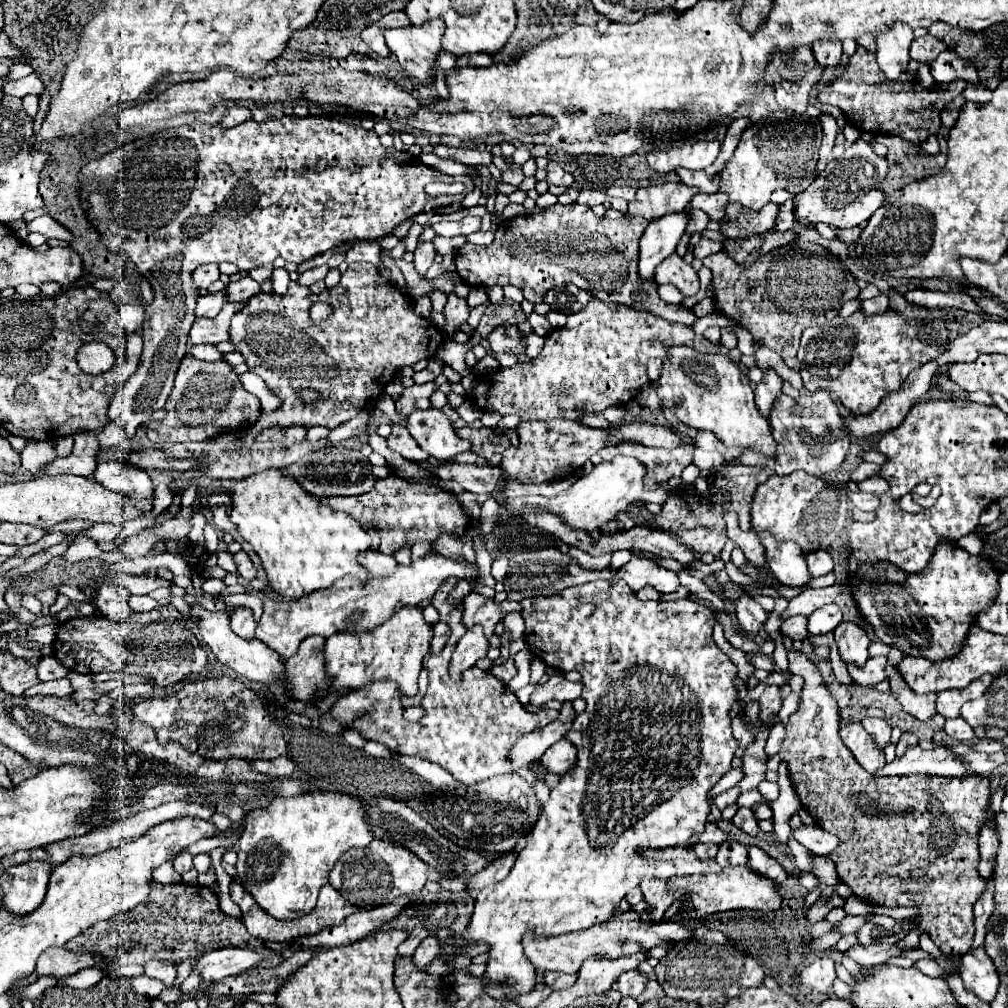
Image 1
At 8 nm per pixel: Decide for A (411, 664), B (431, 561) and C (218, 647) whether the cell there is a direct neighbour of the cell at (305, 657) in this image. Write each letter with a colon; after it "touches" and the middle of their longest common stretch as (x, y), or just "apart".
A: touches (324, 669)
B: touches (302, 640)
C: touches (284, 672)

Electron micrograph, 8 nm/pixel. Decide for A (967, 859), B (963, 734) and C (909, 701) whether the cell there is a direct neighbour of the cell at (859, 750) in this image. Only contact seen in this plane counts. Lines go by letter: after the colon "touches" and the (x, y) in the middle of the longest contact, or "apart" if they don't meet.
A: touches (841, 737)
B: apart
C: apart

